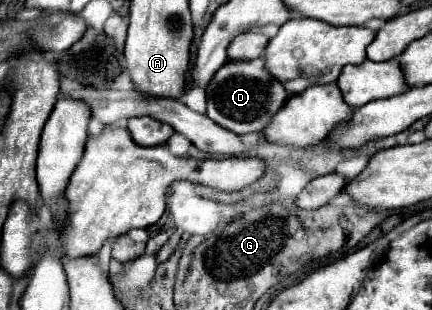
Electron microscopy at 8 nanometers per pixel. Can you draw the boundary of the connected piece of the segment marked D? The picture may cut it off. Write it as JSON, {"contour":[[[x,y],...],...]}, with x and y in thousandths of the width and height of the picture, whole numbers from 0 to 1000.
{"contour":[[[611,184],[519,203],[486,255],[477,306],[481,306],[477,371],[495,384],[495,397],[505,397],[509,410],[523,410],[551,435],[611,423],[630,390],[630,377],[644,365],[644,352],[671,313],[657,274],[644,255],[625,248],[625,235],[616,229]]]}

